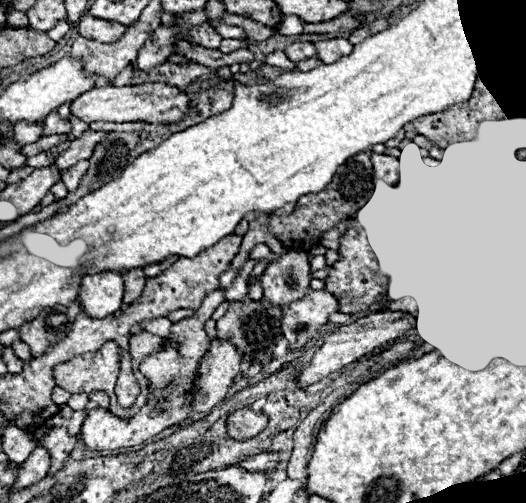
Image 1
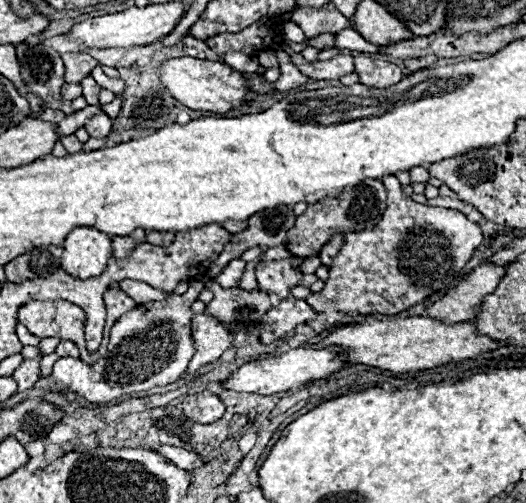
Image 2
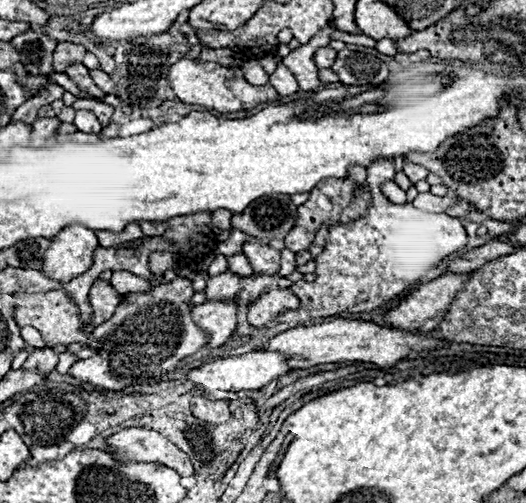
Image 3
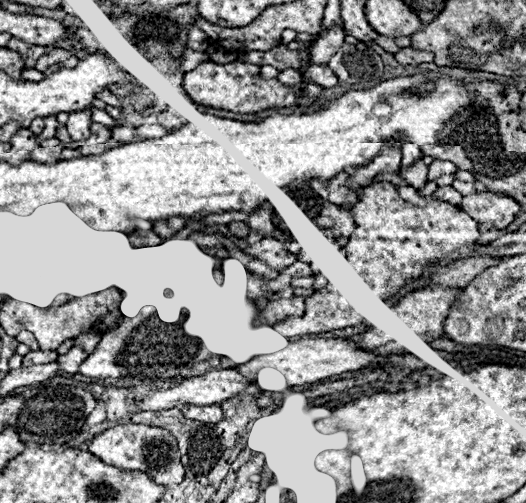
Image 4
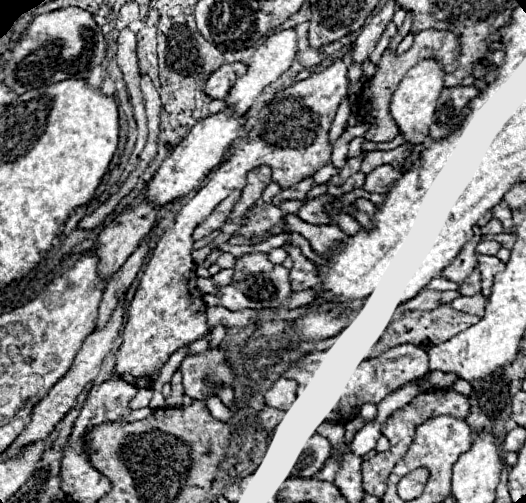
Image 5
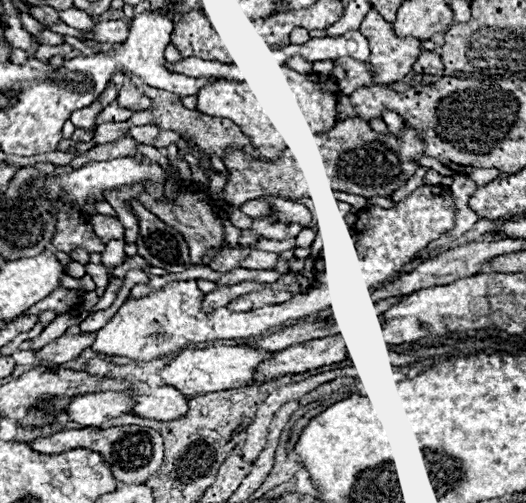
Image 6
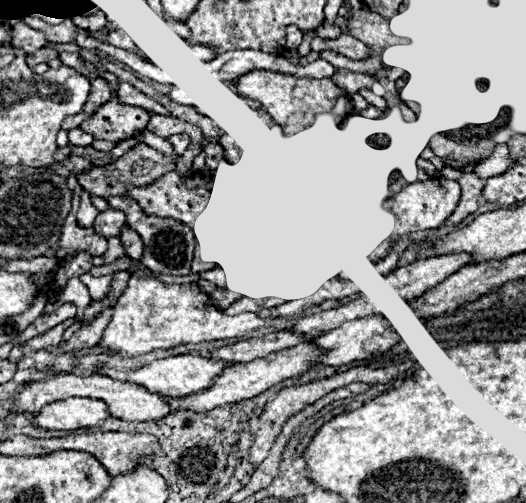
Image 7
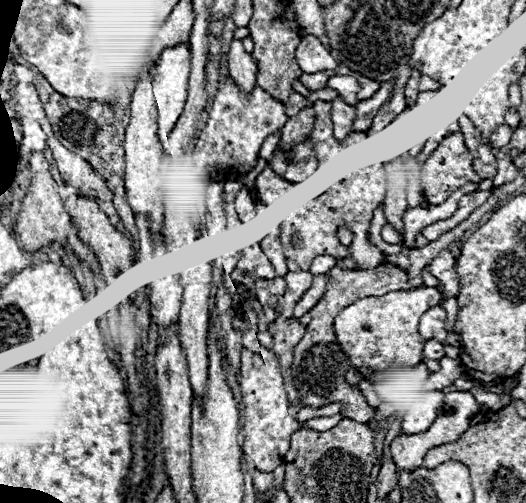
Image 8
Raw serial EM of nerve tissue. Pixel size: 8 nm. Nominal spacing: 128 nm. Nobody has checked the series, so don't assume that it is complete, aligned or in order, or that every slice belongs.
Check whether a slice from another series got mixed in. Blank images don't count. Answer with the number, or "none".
none

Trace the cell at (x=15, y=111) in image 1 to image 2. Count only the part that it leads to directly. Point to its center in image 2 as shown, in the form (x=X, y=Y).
(x=140, y=26)

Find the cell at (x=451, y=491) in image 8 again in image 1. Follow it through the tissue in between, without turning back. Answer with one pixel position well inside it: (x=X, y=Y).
(x=312, y=5)

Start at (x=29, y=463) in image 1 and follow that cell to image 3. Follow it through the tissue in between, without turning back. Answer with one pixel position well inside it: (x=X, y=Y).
(x=16, y=382)

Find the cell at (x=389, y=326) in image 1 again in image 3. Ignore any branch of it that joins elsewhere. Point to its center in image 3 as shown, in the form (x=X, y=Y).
(x=251, y=371)

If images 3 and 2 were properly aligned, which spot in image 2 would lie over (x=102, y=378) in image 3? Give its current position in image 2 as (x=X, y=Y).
(x=95, y=374)

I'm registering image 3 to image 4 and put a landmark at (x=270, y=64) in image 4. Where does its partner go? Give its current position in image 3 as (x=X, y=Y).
(x=266, y=68)

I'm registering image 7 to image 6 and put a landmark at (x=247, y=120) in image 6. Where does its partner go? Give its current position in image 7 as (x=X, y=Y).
(x=274, y=101)

